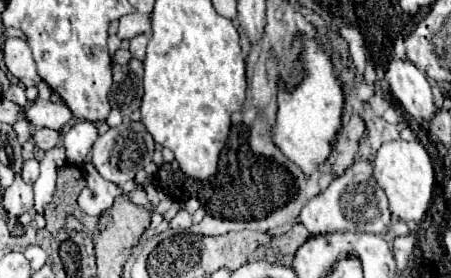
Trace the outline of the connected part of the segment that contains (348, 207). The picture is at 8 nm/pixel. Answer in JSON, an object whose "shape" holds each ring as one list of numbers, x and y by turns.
{"shape":[[357,161,341,177,335,177,331,185,315,195,301,211,299,221,311,235,335,233,335,231,363,231,363,233,385,233,391,225,391,213,387,197,373,177,371,161]]}

